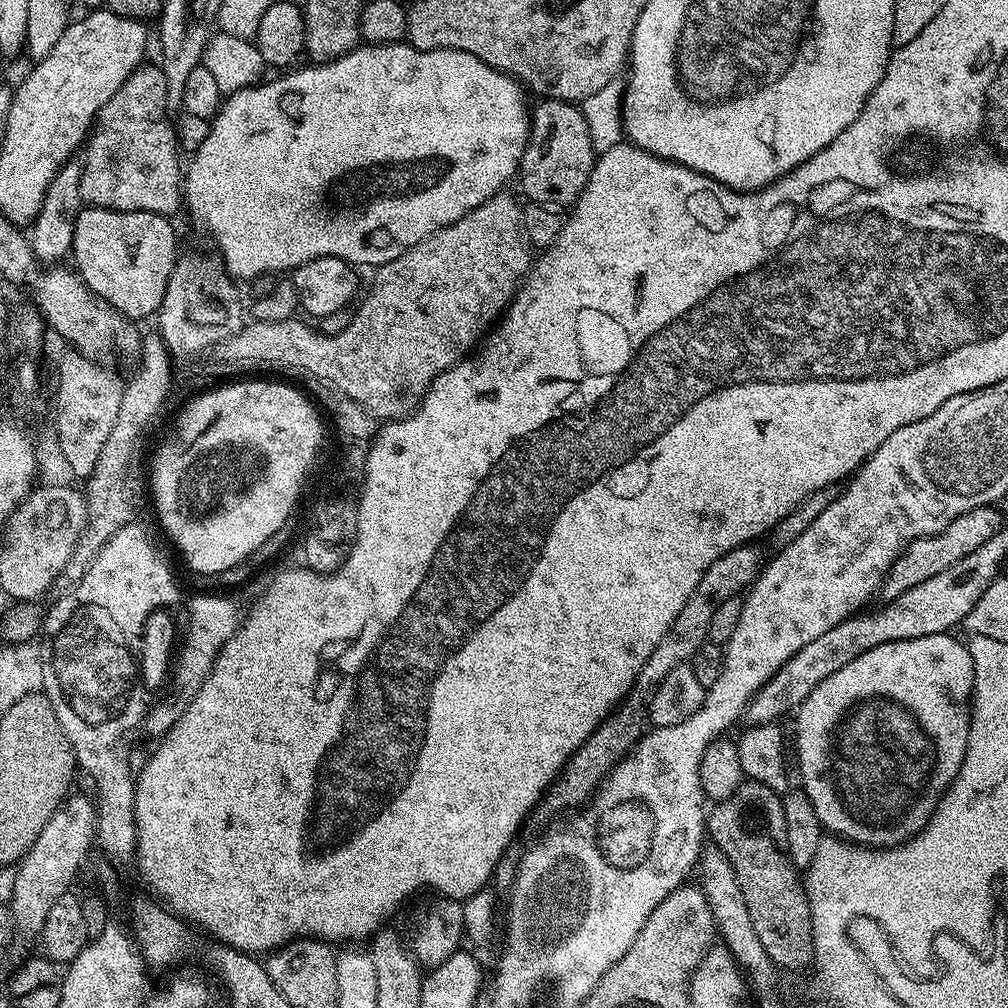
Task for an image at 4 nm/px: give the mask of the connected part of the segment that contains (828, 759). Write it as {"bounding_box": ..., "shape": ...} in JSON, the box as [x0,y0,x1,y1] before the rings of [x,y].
{"bounding_box":[795,632,974,850],"shape":[[[943,632],[874,646],[818,682],[795,709],[799,787],[810,798],[825,833],[879,850],[905,844],[926,827],[966,754],[974,662],[967,643],[954,637]]]}

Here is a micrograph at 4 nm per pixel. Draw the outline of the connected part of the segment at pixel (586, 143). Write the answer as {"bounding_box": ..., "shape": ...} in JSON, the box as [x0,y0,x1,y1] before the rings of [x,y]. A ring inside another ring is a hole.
{"bounding_box":[518,98,598,206],"shape":[[[547,98],[541,99],[539,103],[530,112],[531,128],[528,145],[524,147],[520,159],[518,181],[533,204],[571,206],[582,194],[592,167],[596,165],[598,153],[592,148],[583,111],[575,103]]]}

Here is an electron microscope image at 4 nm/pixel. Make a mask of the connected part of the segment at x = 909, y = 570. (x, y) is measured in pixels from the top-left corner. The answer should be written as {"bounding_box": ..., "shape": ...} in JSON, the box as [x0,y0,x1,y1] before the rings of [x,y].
{"bounding_box":[882,504,1002,601],"shape":[[[983,504],[974,510],[966,510],[950,526],[946,526],[940,532],[934,533],[933,536],[920,536],[902,555],[890,566],[882,585],[882,596],[885,601],[898,598],[898,594],[906,594],[918,582],[926,582],[926,578],[934,578],[934,574],[939,574],[946,570],[946,566],[954,566],[954,562],[962,562],[966,554],[974,554],[978,546],[984,545],[994,534],[998,534],[1002,527],[1002,517],[999,507],[991,504]]]}

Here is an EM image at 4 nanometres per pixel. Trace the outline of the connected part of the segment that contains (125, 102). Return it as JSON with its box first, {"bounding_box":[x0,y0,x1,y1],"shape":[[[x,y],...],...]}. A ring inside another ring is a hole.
{"bounding_box":[82,63,182,218],"shape":[[[145,63],[139,68],[135,68],[130,74],[130,78],[126,78],[126,82],[122,82],[122,86],[114,94],[114,98],[110,98],[110,102],[106,102],[100,109],[99,117],[94,125],[94,131],[89,135],[86,141],[86,147],[82,152],[82,198],[85,205],[93,208],[109,208],[115,212],[153,212],[159,216],[169,218],[175,217],[175,212],[182,208],[182,160],[176,157],[178,153],[178,141],[176,139],[176,129],[173,121],[166,118],[166,77],[160,66]]]}

